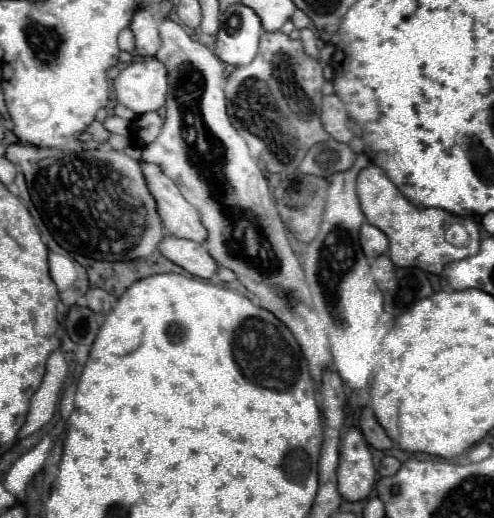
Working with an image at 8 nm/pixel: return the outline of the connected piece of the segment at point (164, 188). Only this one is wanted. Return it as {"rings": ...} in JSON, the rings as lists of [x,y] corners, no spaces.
{"rings":[[[142,161],[142,171],[148,181],[148,189],[156,199],[160,219],[166,231],[180,239],[190,239],[196,243],[206,241],[206,227],[202,225],[198,211],[182,197],[180,189],[162,173],[154,163]]]}

